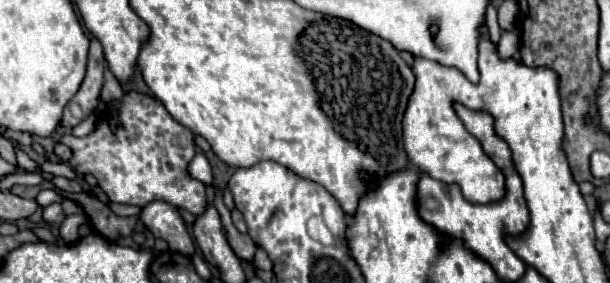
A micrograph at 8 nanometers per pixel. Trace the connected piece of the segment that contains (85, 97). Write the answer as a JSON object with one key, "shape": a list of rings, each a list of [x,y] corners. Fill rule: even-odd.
{"shape":[[[93,38],[91,48],[89,48],[89,62],[87,62],[85,80],[83,80],[81,88],[77,90],[77,94],[69,100],[69,104],[63,110],[61,124],[65,128],[77,126],[81,120],[85,120],[97,108],[97,100],[101,94],[101,86],[103,86],[103,66],[105,66],[103,48],[101,48],[99,40]]]}

